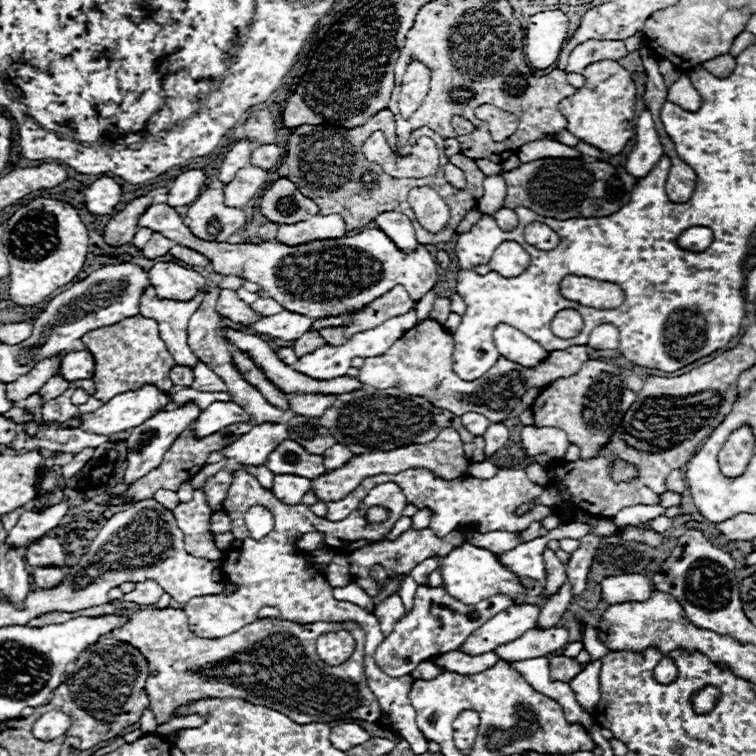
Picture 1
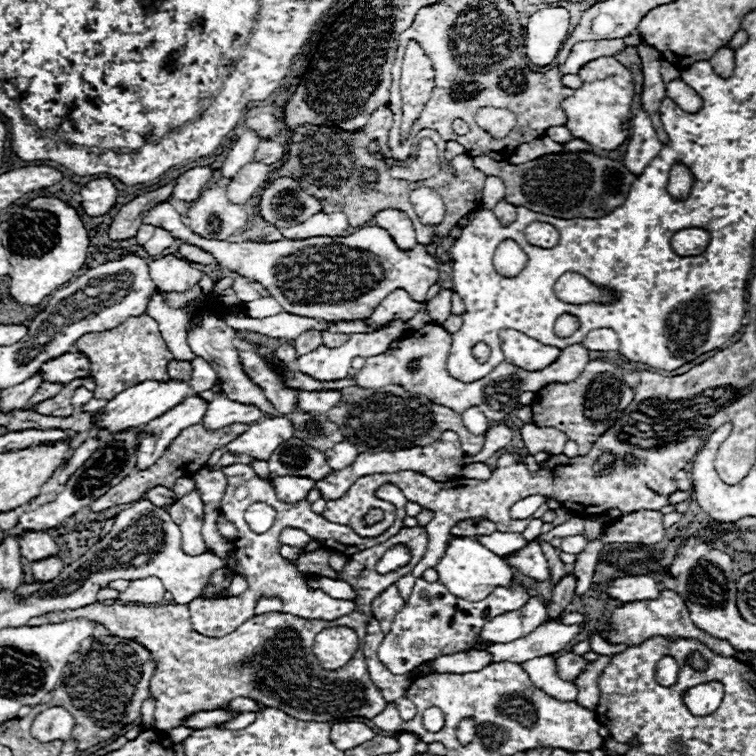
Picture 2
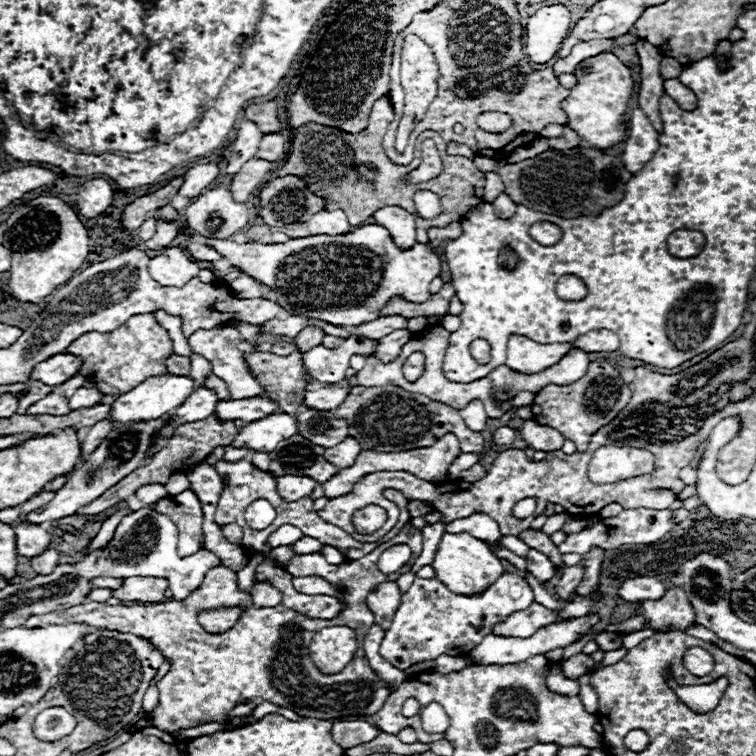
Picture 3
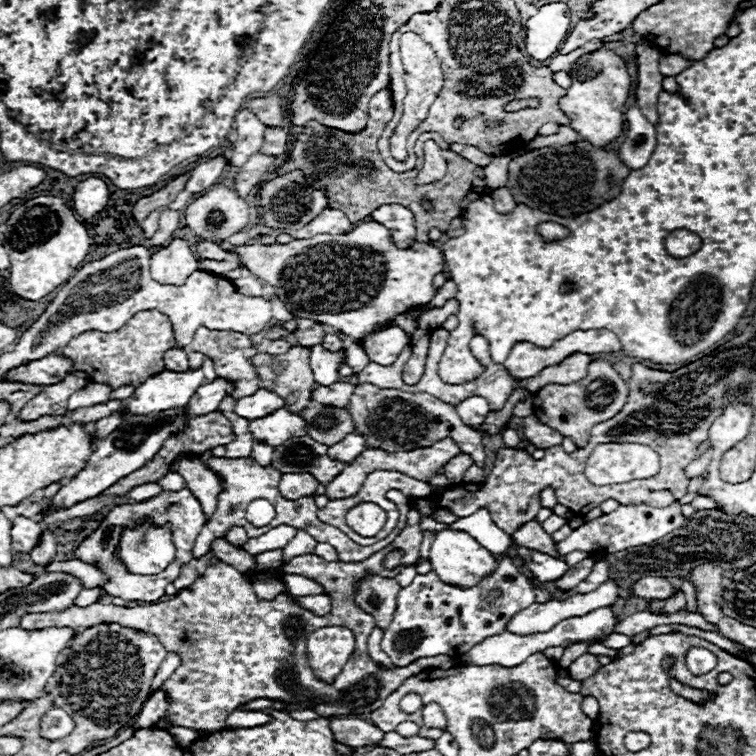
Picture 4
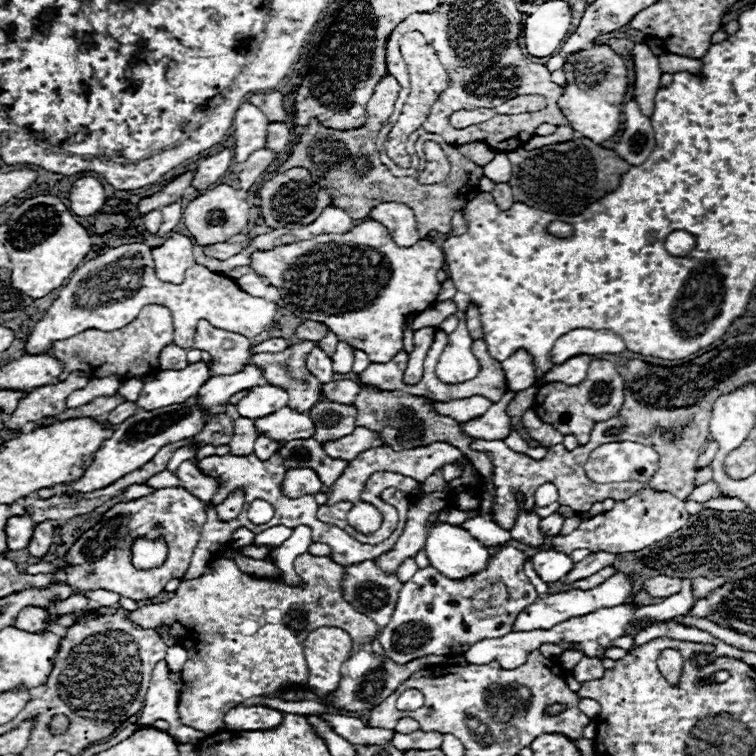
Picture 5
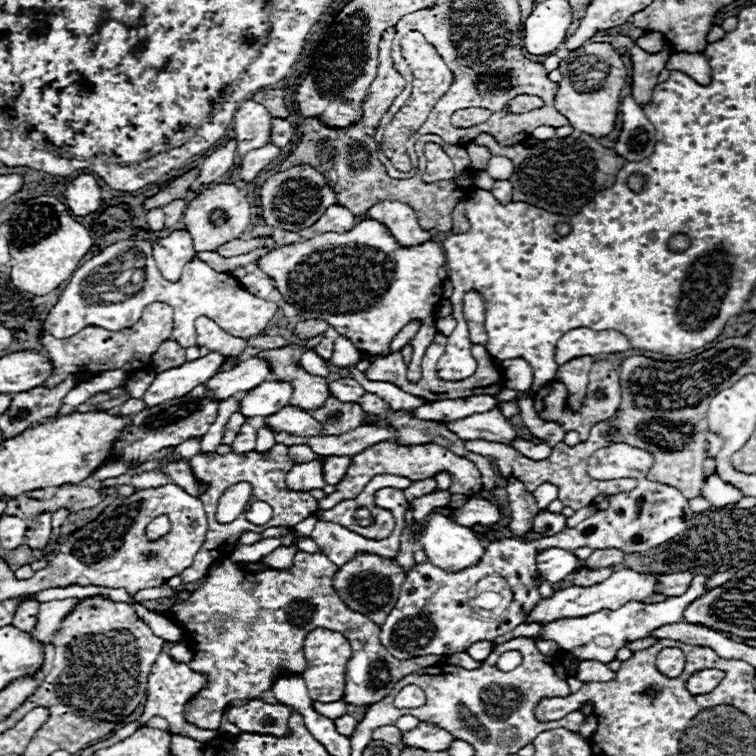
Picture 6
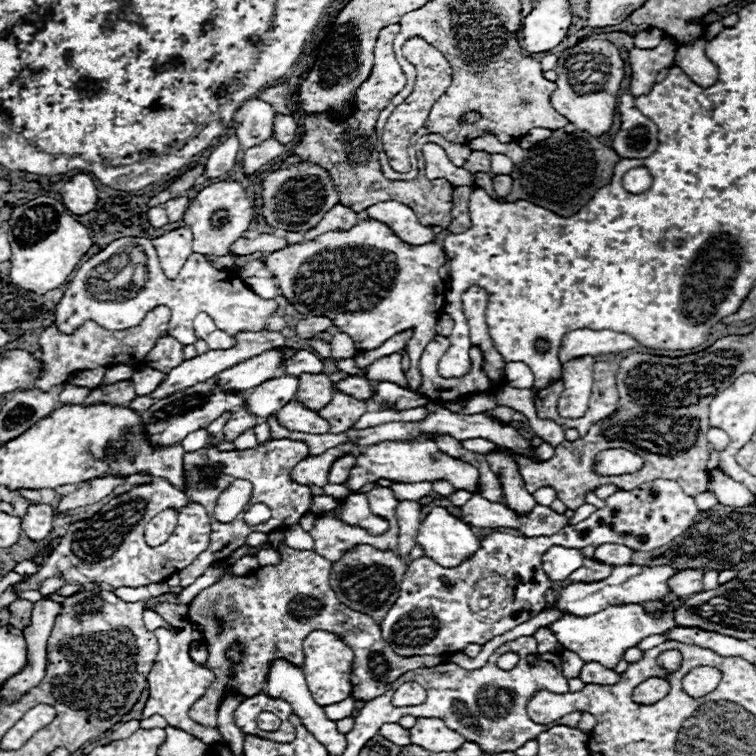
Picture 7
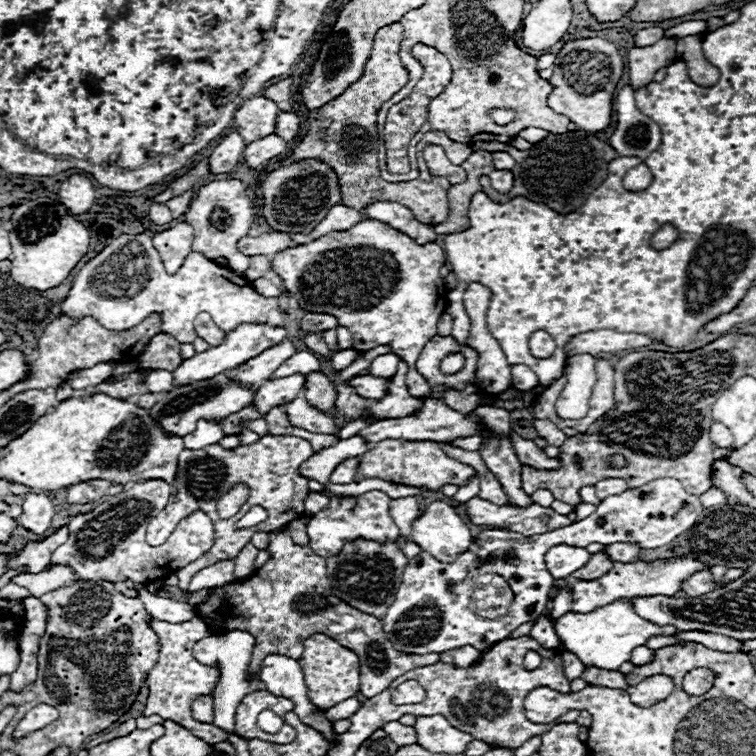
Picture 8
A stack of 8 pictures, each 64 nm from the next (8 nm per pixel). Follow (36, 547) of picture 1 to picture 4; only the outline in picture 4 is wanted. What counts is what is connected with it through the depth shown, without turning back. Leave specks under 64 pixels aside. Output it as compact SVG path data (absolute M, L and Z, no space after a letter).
M18 516L12 520L12 540L14 540L14 552L32 552L32 548L40 542L40 522L34 522L30 518Z

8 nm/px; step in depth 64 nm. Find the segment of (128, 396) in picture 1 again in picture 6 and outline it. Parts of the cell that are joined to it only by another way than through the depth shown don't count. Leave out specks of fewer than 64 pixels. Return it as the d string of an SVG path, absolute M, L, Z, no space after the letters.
M210 352L208 356L186 362L180 368L164 370L164 372L156 374L154 382L144 392L142 400L146 402L148 408L152 408L152 406L164 404L168 400L182 398L188 392L192 392L196 386L210 380L216 374L216 370L220 368L220 364L222 364L222 356Z

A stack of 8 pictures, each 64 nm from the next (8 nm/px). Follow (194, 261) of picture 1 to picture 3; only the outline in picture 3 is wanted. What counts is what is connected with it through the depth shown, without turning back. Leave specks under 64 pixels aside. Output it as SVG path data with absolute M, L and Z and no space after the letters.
M188 242L186 252L188 252L188 256L192 256L196 262L216 262L216 260L220 260L220 258L218 258L218 252L214 252L214 248L210 248L210 246L206 246L206 244L198 244L198 242Z

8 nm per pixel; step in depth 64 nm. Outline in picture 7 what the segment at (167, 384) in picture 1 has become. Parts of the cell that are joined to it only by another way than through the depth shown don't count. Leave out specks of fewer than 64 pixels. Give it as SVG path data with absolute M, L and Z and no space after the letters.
M156 306L144 316L144 320L138 326L134 326L130 330L110 332L90 320L82 328L78 328L78 332L74 332L70 336L62 336L54 326L50 326L40 336L44 374L42 374L42 380L38 380L38 384L34 384L34 386L46 390L46 388L66 382L66 378L72 372L92 370L98 366L112 368L118 364L126 364L132 368L140 368L144 364L144 358L148 356L148 352L154 348L156 340L162 336L168 336L168 322L170 322L170 308Z

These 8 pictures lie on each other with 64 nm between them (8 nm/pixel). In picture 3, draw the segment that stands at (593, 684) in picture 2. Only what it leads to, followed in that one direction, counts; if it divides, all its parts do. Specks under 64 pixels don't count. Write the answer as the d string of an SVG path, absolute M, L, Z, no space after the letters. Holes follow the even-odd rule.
M620 648L620 650L610 650L610 652L604 652L604 658L602 658L602 662L598 662L592 670L598 670L598 668L604 668L604 666L610 666L610 664L614 664L614 662L618 662L624 654L626 654L628 650L624 650L624 648ZM588 672L586 676L580 676L576 680L580 684L580 694L578 696L580 696L580 700L582 700L582 704L588 712L596 712L598 710L598 694L590 686L590 676L592 676L592 672Z

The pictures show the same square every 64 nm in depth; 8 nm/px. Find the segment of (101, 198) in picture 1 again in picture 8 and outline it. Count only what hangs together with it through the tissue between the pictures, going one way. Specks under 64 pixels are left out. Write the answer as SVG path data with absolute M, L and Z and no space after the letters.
M74 174L68 180L62 182L58 196L60 202L72 212L72 214L84 214L94 206L94 184L90 182L90 178L82 176L82 174Z

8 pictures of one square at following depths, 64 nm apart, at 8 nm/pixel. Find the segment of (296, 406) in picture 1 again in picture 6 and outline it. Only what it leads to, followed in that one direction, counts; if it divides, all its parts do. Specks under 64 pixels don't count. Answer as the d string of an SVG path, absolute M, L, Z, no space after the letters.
M340 378L340 380L334 380L334 382L330 382L330 394L334 396L334 398L338 398L338 400L342 400L342 402L356 402L360 396L362 396L362 392L366 392L356 380L352 380L352 378Z

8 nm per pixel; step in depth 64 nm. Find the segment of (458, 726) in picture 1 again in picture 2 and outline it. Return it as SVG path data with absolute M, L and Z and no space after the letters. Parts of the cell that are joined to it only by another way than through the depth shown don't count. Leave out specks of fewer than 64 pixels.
M464 718L458 724L458 740L462 745L467 745L474 738L474 720L472 718Z

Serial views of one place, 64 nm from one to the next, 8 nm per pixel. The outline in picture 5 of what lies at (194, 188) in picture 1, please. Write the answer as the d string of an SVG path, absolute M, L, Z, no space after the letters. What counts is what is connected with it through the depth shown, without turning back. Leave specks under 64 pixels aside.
M226 148L222 152L218 152L216 156L210 156L206 160L200 162L200 166L194 172L194 180L192 186L196 190L206 190L210 184L214 184L220 176L224 176L224 172L228 170L232 162L232 152Z

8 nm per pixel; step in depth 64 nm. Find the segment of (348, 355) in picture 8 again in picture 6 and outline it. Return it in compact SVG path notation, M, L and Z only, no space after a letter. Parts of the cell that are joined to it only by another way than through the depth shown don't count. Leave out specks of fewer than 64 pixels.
M356 365L350 366L348 370L352 373L352 378L361 384L367 392L380 396L393 410L414 410L426 403L425 399L412 396L394 384L369 381L365 374L356 368Z

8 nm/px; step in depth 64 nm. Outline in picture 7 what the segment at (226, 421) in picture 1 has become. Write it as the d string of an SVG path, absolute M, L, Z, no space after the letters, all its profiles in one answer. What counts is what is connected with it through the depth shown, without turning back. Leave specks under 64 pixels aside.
M280 376L266 380L266 384L260 384L258 388L254 388L254 392L250 392L244 406L250 414L268 418L294 398L296 388L298 380L294 376Z

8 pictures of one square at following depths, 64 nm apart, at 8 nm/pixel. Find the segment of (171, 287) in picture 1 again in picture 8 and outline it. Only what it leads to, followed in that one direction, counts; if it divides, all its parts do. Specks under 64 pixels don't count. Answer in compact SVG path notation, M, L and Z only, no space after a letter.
M182 222L170 230L164 230L152 238L154 248L160 252L164 268L168 274L176 274L184 264L186 256L190 254L192 246L192 228L190 224Z

